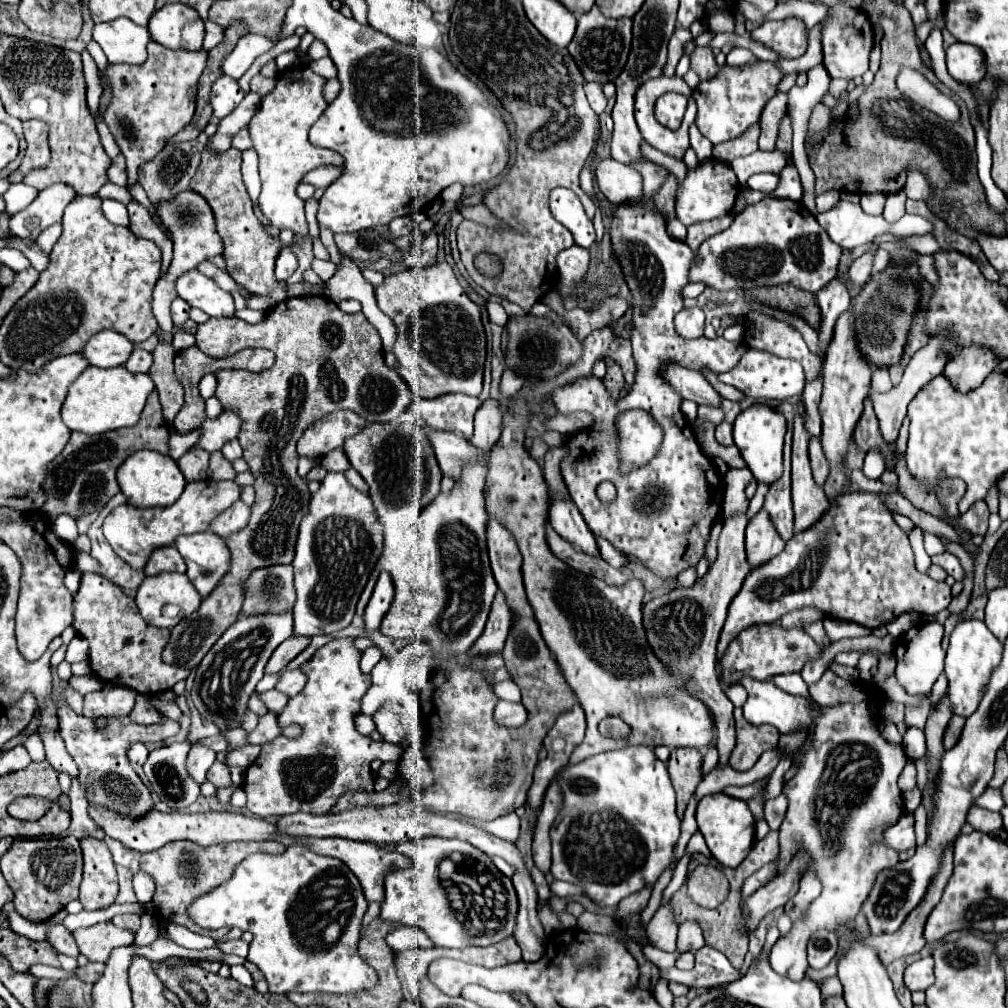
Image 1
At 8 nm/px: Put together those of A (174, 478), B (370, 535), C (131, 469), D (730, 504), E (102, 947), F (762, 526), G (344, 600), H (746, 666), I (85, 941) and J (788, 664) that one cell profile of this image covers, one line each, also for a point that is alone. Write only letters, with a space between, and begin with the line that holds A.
A C
B G
D
E I
F
H J

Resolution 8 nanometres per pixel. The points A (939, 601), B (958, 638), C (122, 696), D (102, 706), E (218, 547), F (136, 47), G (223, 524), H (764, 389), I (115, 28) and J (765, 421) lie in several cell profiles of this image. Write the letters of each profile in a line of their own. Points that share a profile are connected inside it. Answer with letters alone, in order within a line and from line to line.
A
B
C D
E
F I
G
H
J

